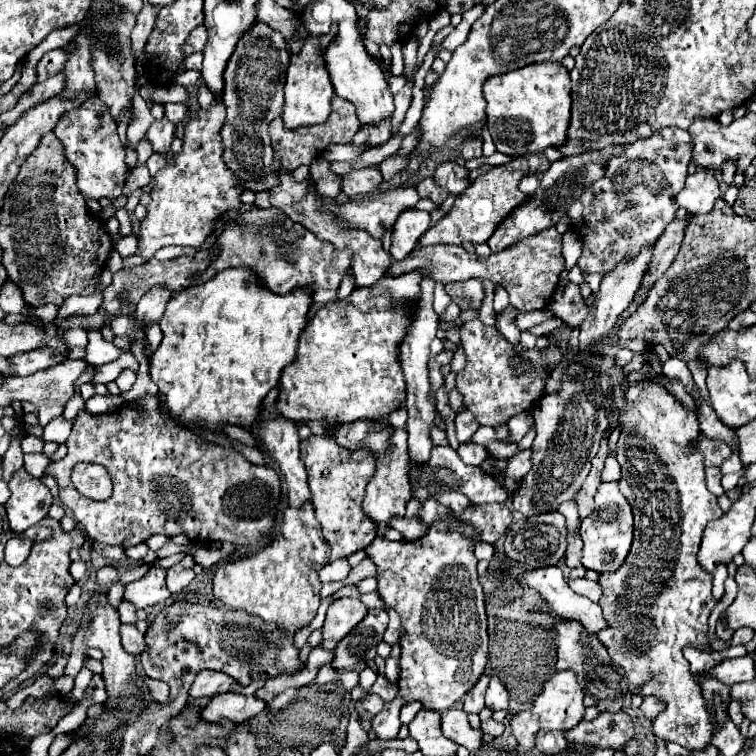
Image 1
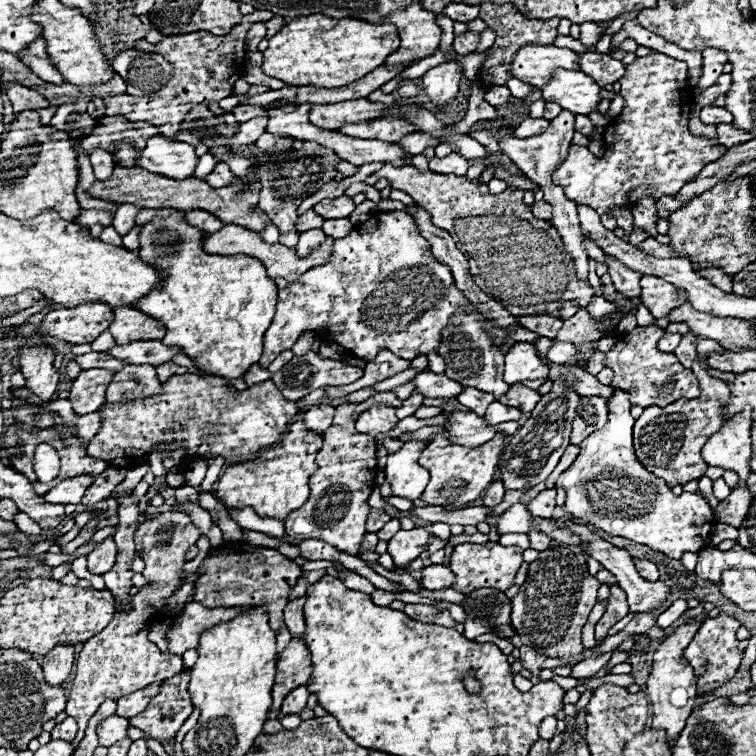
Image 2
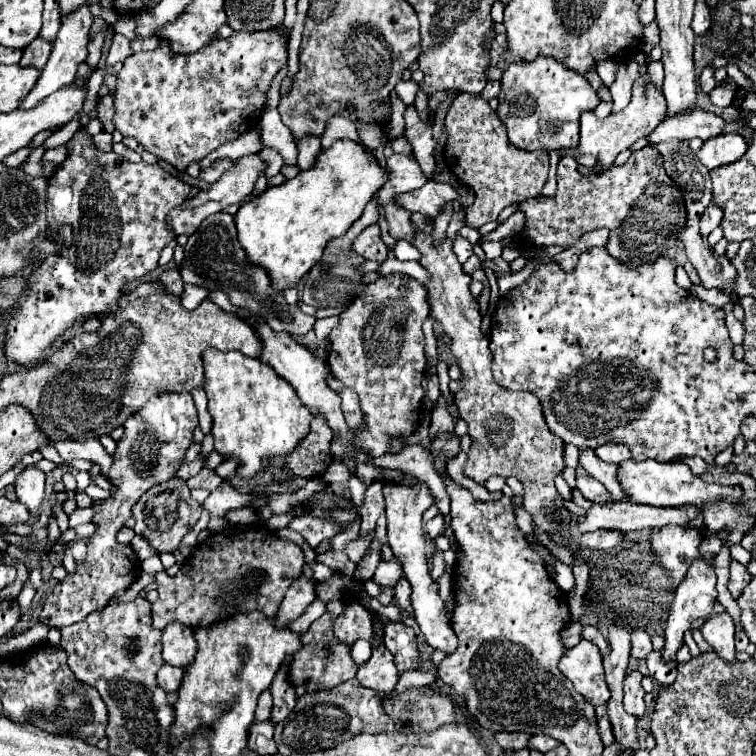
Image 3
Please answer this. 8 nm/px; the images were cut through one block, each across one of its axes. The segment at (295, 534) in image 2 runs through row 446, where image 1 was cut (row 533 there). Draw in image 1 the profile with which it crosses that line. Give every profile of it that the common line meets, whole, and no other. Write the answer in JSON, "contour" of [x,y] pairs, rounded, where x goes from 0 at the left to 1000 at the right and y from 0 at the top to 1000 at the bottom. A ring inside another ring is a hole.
{"contour":[[[407,577],[397,585],[397,603],[407,624],[407,640],[418,685],[426,696],[431,720],[437,722],[437,741],[458,738],[471,728],[481,728],[497,712],[497,693],[479,677],[484,640],[495,630],[495,603],[487,593],[460,595],[431,577]]]}

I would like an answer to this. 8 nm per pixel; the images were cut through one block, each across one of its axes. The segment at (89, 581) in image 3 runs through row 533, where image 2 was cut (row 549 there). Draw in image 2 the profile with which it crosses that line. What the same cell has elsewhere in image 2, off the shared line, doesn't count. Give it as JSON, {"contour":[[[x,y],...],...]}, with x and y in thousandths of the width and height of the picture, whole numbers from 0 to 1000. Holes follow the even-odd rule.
{"contour":[[[143,709],[124,730],[116,733],[116,754],[122,759],[140,759],[148,754],[151,743],[153,743],[153,720],[151,720],[151,712]]]}

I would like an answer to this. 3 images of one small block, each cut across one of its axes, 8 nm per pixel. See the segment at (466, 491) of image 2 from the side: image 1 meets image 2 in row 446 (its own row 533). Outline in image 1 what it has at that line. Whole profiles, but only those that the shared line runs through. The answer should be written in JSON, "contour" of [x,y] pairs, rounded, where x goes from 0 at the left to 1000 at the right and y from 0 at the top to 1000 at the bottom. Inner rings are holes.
{"contour":[[[622,667],[611,683],[601,680],[606,693],[622,693],[632,704],[638,717],[653,721],[672,701],[677,690],[677,677],[667,667]],[[579,685],[566,696],[566,704],[550,717],[513,717],[505,709],[495,712],[495,720],[484,725],[484,735],[500,751],[500,788],[508,796],[508,807],[524,807],[532,817],[534,844],[529,847],[529,897],[526,921],[534,929],[558,929],[563,939],[587,942],[601,934],[619,913],[632,902],[643,881],[646,836],[643,836],[643,804],[640,783],[632,770],[627,738],[627,714],[616,709],[611,698],[598,698],[590,688]]]}

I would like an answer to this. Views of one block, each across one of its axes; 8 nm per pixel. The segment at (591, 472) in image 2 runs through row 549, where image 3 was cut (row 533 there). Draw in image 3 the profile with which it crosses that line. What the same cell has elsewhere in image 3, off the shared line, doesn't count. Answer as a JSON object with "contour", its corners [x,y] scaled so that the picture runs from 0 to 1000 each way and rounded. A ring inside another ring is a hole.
{"contour":[[[878,696],[876,701],[862,701],[860,725],[873,738],[889,780],[907,765],[907,757],[918,741],[926,738],[923,722],[929,717],[926,698],[905,696]]]}

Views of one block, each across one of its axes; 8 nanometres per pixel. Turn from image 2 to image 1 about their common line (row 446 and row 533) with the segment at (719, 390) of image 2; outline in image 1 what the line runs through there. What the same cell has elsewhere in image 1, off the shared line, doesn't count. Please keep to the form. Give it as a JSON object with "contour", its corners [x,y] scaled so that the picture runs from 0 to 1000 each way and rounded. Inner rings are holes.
{"contour":[[[852,468],[852,481],[860,484],[857,497],[852,497],[841,508],[825,503],[817,511],[810,511],[812,542],[817,545],[817,556],[810,556],[807,561],[820,563],[815,608],[823,616],[823,632],[817,635],[817,646],[828,656],[839,677],[839,717],[825,746],[812,759],[796,759],[794,765],[794,775],[799,780],[794,802],[807,825],[807,833],[796,833],[791,839],[791,847],[802,854],[807,870],[825,884],[836,918],[865,918],[868,923],[881,929],[881,939],[870,944],[868,955],[862,958],[865,971],[884,981],[894,981],[907,992],[931,992],[942,976],[939,942],[934,939],[926,905],[915,894],[902,857],[942,857],[942,847],[937,844],[937,817],[952,794],[944,794],[942,759],[923,746],[921,733],[934,693],[952,685],[958,677],[952,675],[947,656],[934,646],[929,603],[913,595],[913,590],[921,587],[926,577],[921,548],[905,540],[905,534],[878,508],[868,505],[868,500],[876,497],[876,476],[870,471]],[[833,511],[852,511],[841,532],[828,532],[828,516]],[[820,794],[841,796],[844,804],[817,804]]]}

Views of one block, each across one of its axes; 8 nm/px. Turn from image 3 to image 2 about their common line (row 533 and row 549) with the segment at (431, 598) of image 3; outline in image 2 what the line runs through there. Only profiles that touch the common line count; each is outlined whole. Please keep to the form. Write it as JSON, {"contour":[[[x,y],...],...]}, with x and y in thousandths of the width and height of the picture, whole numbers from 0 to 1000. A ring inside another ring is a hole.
{"contour":[[[561,698],[526,701],[521,712],[516,712],[513,717],[513,733],[521,738],[524,751],[534,751],[545,741],[550,741],[561,730],[566,714],[569,714],[569,706]]]}

